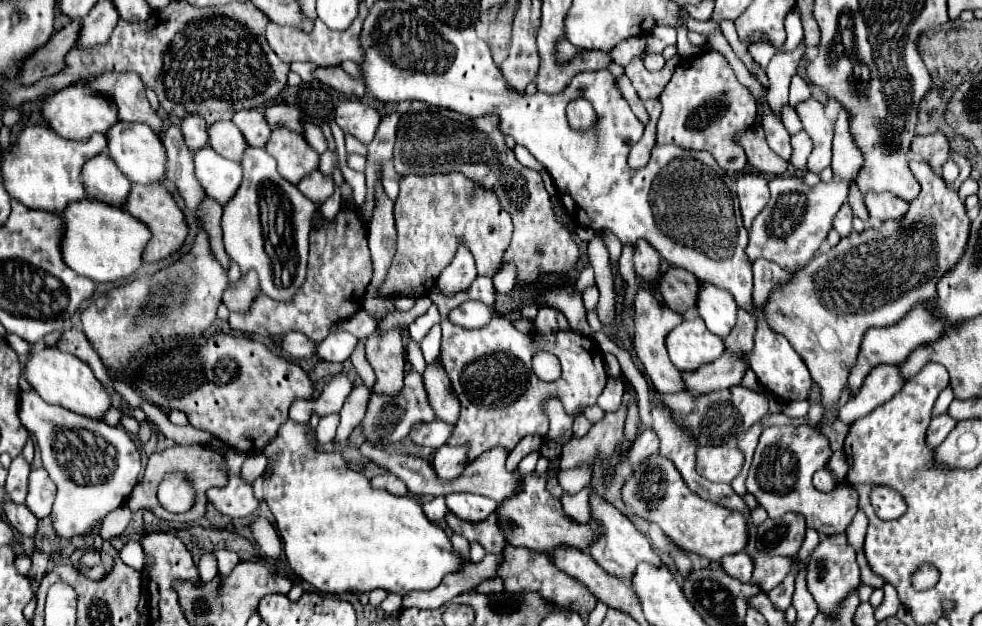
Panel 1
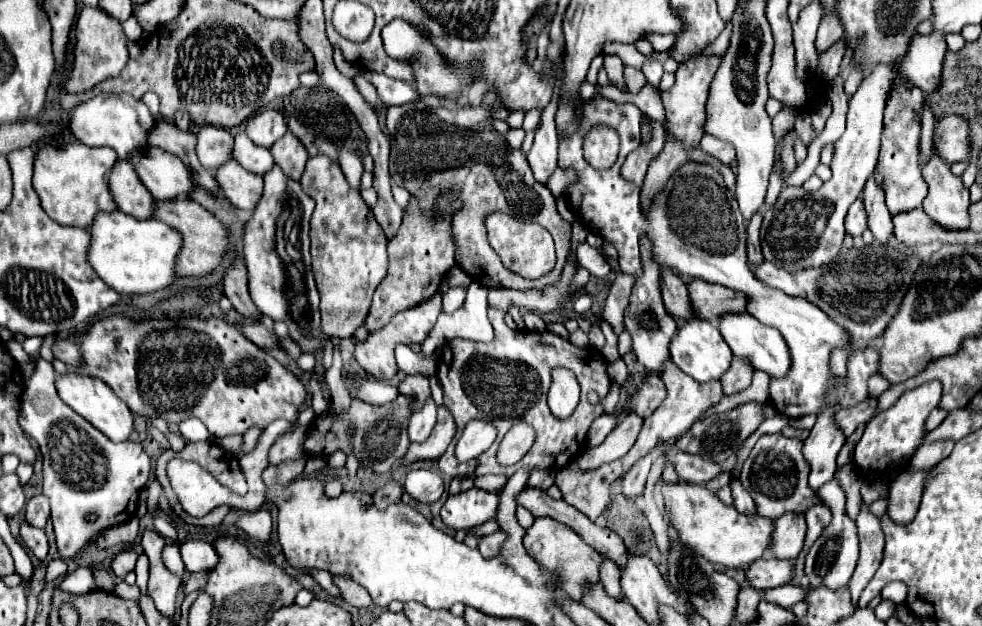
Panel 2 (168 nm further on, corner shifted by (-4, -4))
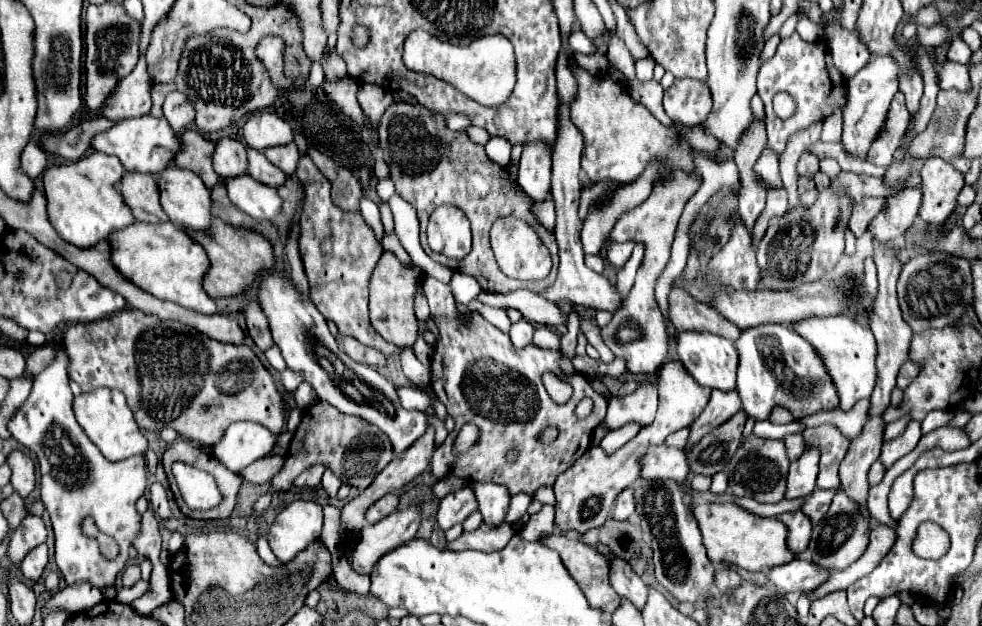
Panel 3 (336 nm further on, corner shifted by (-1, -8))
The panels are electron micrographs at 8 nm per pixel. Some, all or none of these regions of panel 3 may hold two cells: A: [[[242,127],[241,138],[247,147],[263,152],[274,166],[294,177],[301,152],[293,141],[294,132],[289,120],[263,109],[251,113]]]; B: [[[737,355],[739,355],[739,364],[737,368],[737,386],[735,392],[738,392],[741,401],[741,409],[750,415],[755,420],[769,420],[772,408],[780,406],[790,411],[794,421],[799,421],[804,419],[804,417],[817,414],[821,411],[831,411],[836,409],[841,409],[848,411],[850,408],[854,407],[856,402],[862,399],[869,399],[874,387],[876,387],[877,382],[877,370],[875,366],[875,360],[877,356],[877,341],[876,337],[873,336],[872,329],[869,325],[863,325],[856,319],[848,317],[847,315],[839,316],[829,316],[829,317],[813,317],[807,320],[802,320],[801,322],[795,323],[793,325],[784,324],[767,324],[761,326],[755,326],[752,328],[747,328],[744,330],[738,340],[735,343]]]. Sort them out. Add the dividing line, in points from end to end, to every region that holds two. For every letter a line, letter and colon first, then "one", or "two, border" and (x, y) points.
A: two, border (292, 141), (280, 145), (271, 145), (262, 151)
B: two, border (791, 325), (820, 356), (836, 390), (838, 407)

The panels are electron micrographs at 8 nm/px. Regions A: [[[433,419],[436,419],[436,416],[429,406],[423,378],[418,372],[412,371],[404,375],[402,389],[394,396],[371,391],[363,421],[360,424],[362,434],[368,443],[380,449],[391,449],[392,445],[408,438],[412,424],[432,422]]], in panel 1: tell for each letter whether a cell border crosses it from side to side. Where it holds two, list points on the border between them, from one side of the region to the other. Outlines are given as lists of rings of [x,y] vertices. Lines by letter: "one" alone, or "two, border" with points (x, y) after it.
A: one

